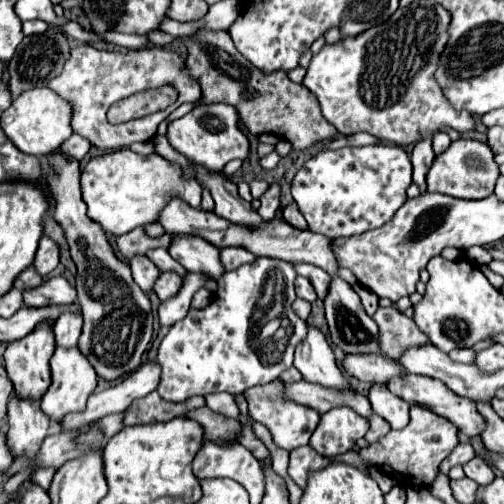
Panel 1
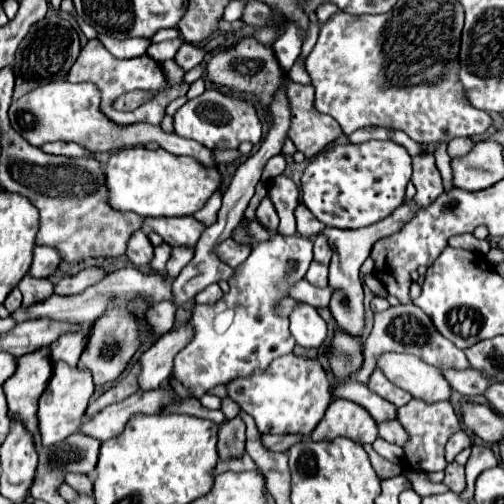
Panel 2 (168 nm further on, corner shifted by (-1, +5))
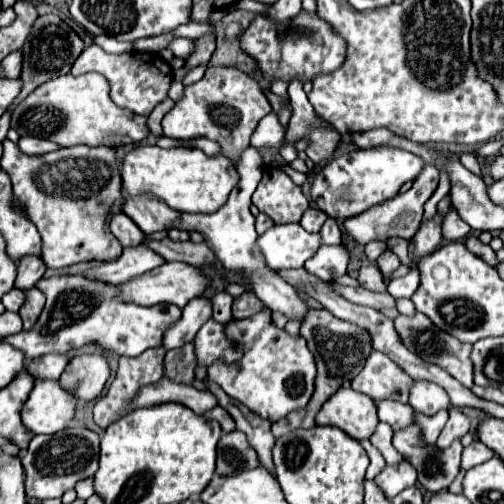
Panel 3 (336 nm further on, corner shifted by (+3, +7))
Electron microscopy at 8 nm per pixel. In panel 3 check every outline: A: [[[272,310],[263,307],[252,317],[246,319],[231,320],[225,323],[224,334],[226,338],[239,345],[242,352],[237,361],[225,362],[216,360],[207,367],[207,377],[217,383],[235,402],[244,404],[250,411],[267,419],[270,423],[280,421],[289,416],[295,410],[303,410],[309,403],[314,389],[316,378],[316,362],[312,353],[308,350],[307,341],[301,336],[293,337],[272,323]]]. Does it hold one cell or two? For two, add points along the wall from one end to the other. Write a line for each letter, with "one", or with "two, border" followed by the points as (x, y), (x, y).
A: one

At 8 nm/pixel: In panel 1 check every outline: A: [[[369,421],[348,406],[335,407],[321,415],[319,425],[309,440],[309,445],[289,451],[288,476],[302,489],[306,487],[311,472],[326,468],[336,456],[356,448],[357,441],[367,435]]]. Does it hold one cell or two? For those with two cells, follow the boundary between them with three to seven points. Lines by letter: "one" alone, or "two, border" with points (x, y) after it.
A: two, border (307, 445), (310, 445), (330, 460)

